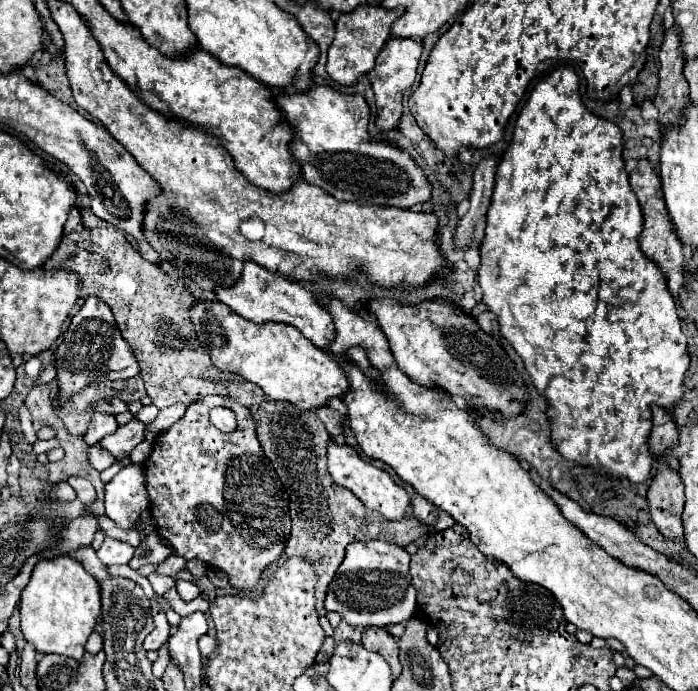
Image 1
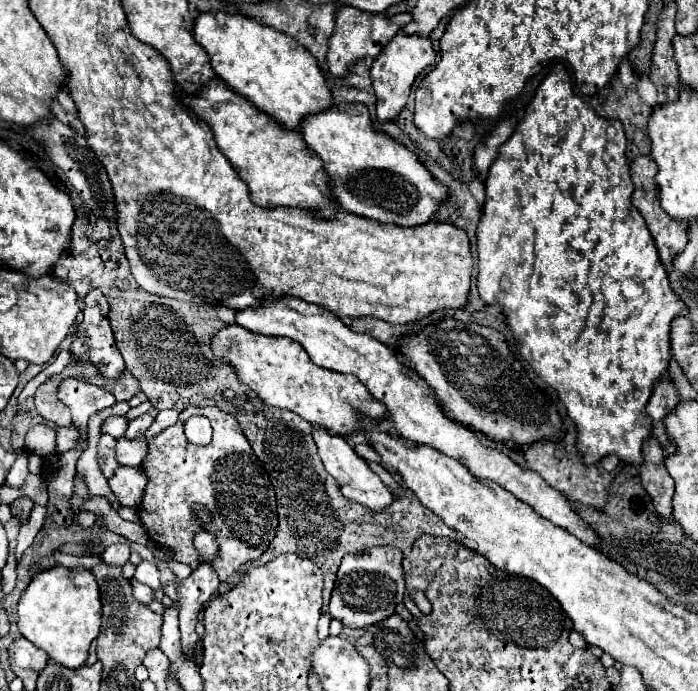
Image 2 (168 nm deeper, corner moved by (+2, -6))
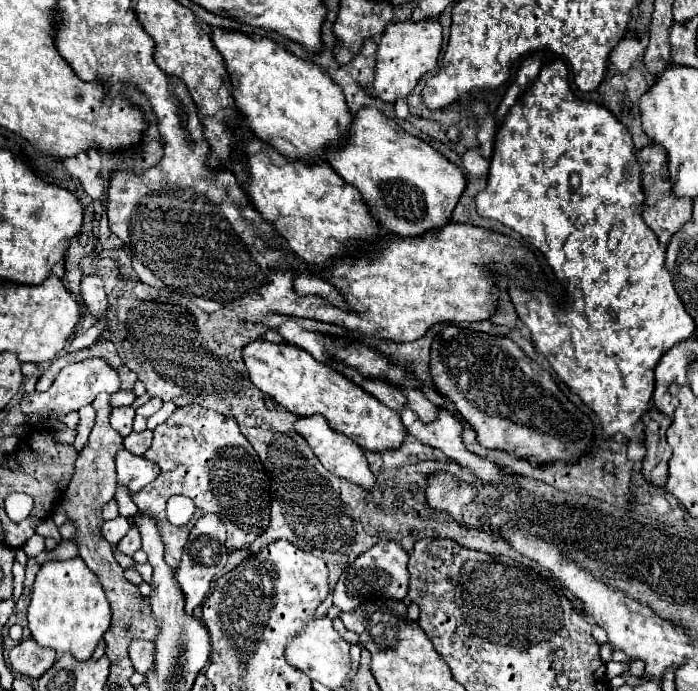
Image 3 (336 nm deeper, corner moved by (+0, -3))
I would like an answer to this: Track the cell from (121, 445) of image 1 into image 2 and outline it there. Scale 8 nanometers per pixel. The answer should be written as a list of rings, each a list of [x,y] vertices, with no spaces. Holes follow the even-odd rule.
[[[152,410],[152,414],[150,412],[146,412],[146,414],[142,414],[140,418],[136,418],[136,420],[132,420],[132,422],[128,422],[128,430],[126,430],[126,438],[128,440],[134,440],[134,438],[140,438],[142,434],[144,434],[144,430],[152,424],[152,420],[154,420],[154,416],[156,416],[158,412],[156,410]]]

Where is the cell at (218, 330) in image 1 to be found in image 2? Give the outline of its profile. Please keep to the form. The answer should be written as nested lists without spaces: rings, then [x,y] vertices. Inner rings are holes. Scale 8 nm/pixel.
[[[230,324],[220,328],[212,338],[212,352],[216,358],[228,360],[238,380],[250,386],[266,404],[296,412],[306,422],[320,424],[334,434],[350,434],[358,430],[362,426],[360,418],[356,418],[358,412],[368,414],[374,420],[382,420],[386,414],[384,406],[366,392],[356,376],[316,366],[306,350],[290,338],[258,336],[238,324]]]

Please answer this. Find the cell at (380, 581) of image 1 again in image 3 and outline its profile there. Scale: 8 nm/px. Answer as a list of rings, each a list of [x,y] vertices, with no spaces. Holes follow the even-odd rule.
[[[380,541],[370,551],[360,555],[338,579],[338,585],[334,589],[334,605],[340,611],[352,611],[358,605],[362,605],[372,595],[376,597],[394,597],[404,599],[408,593],[408,553],[394,541]]]

